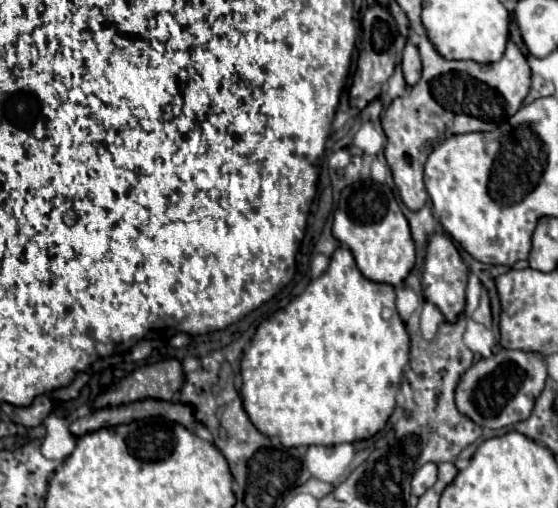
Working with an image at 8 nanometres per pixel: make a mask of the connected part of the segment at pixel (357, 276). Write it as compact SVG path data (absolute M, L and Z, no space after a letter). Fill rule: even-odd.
M339 247L333 255L331 255L331 263L327 267L327 271L317 277L315 281L311 281L307 285L307 289L295 297L285 309L277 311L273 317L265 319L253 339L251 345L247 347L243 361L241 361L241 377L243 377L243 387L241 387L241 395L243 395L243 407L247 411L247 415L251 417L251 423L261 431L267 433L269 437L279 437L279 441L287 447L295 447L295 445L337 445L337 443L353 443L353 441L361 441L367 439L371 435L375 435L377 431L381 431L389 419L389 415L395 409L395 395L399 391L401 385L401 377L403 377L403 367L409 361L409 333L405 329L405 323L401 321L397 307L395 307L395 289L387 283L375 283L369 281L361 275L361 271L355 267L355 259L351 249L347 247Z

